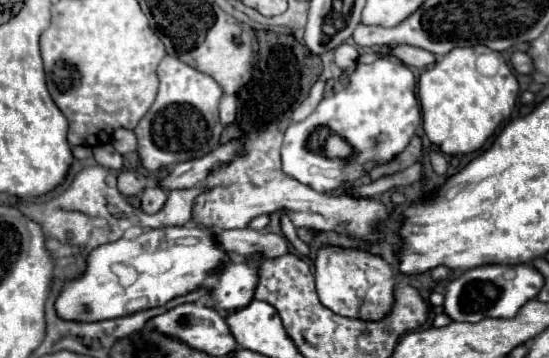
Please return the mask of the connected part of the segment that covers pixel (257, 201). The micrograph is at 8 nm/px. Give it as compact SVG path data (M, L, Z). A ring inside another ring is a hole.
M269 127L261 135L247 137L241 151L235 153L229 163L215 167L205 179L205 191L193 201L195 225L205 225L211 229L245 229L257 215L285 209L295 227L325 231L335 229L375 243L379 235L371 227L387 217L385 205L375 199L357 201L353 197L319 195L297 179L287 177L281 169L281 141L283 133L277 127Z

